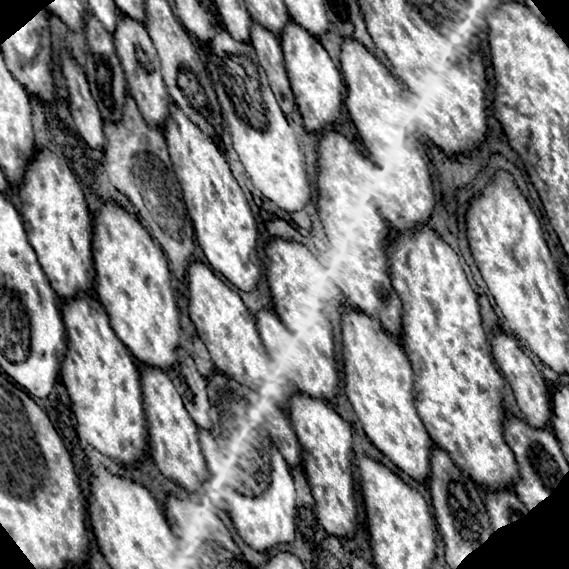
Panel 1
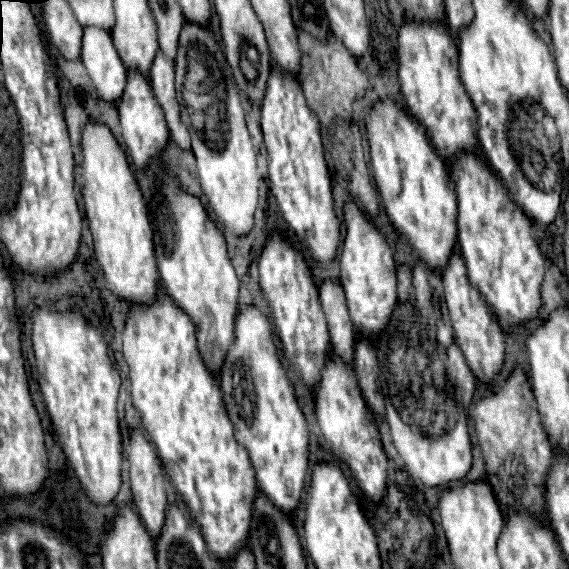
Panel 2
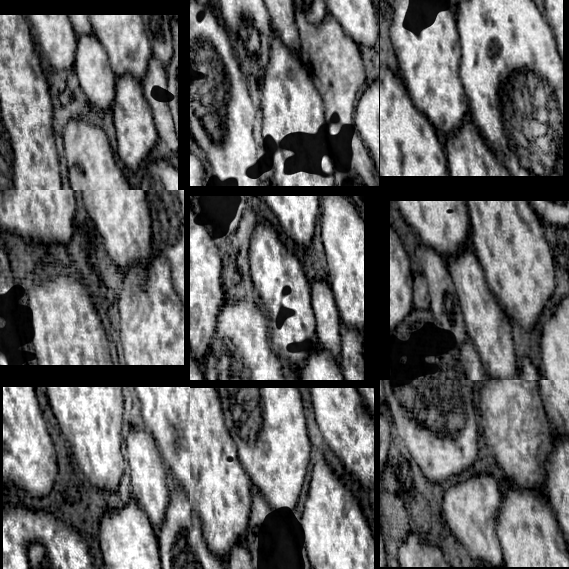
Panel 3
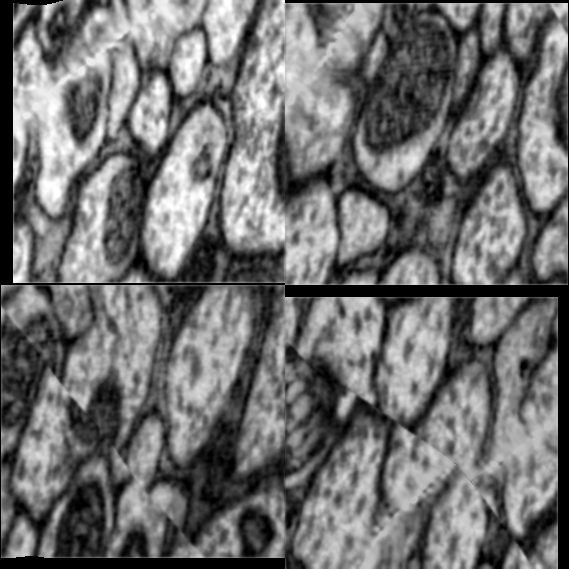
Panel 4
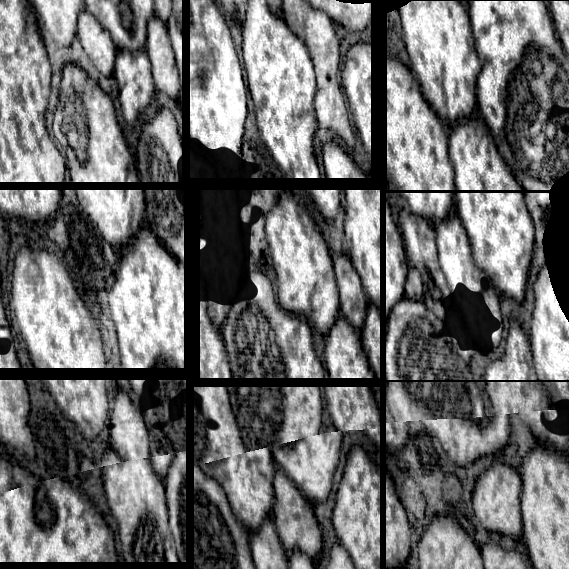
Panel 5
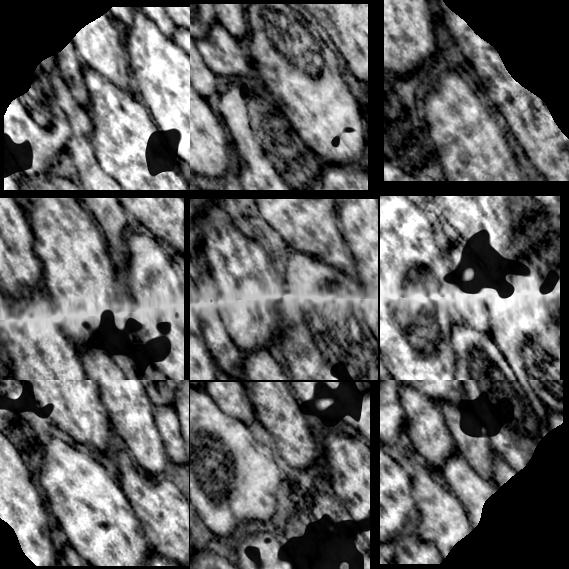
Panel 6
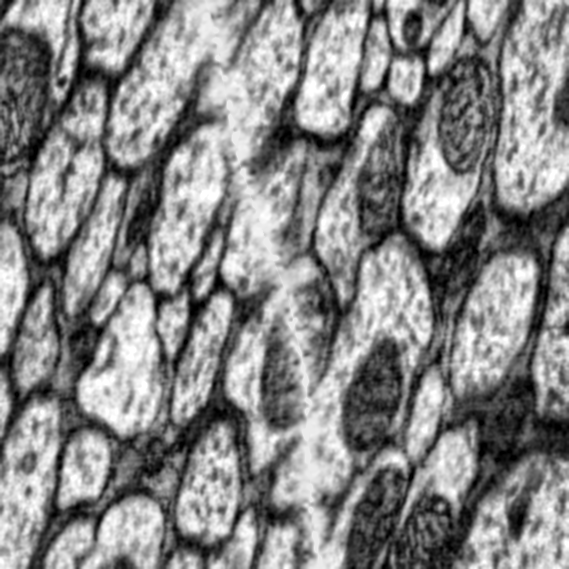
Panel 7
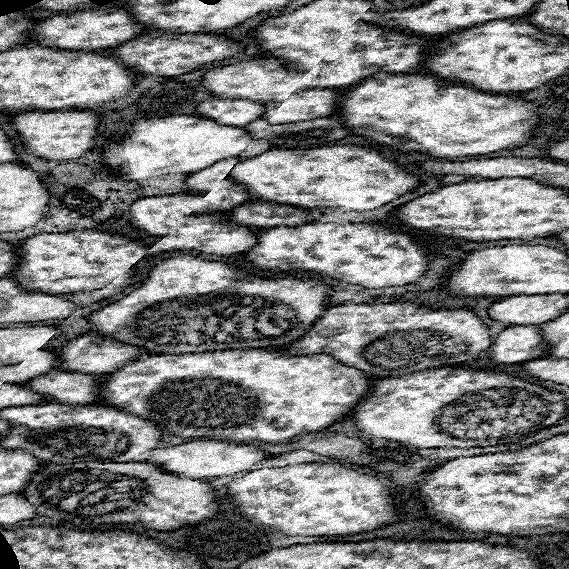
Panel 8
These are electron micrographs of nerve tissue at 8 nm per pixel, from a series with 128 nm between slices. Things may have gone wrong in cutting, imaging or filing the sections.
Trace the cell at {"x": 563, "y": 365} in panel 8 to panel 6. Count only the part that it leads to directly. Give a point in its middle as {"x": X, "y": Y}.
{"x": 230, "y": 12}

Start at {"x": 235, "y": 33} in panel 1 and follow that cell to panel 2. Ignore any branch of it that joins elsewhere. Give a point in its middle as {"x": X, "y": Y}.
{"x": 167, "y": 12}

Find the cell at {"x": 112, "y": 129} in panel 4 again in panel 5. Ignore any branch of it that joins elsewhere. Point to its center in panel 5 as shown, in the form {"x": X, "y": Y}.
{"x": 166, "y": 76}

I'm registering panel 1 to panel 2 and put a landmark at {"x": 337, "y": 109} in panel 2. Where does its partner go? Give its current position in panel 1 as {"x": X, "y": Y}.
{"x": 138, "y": 171}

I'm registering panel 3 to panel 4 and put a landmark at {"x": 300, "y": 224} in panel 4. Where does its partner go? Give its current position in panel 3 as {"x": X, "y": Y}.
{"x": 538, "y": 506}

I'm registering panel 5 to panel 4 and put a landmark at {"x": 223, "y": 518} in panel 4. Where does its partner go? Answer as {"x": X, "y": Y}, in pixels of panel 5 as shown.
{"x": 71, "y": 507}

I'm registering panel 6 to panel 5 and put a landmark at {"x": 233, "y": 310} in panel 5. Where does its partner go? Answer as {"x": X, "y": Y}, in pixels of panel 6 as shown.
{"x": 344, "y": 277}

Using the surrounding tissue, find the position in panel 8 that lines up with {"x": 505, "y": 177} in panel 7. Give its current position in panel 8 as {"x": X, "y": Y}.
{"x": 445, "y": 473}

